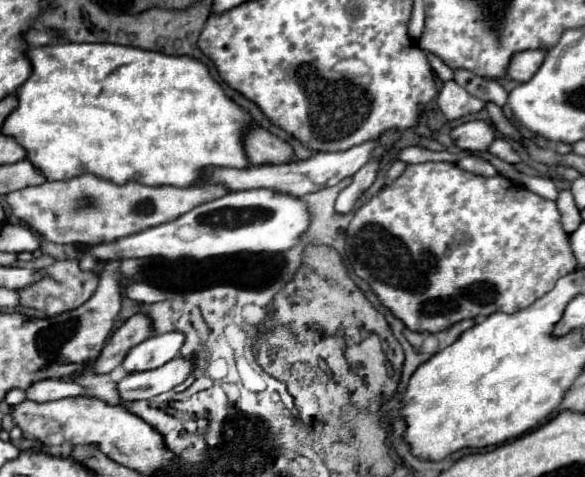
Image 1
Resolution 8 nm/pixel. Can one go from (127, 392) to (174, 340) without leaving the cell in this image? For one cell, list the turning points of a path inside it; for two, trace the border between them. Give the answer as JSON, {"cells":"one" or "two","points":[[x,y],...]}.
{"cells":"two","points":[[129,373],[155,370],[160,368],[160,366],[164,366],[166,362],[170,362],[170,360],[180,356]]}

